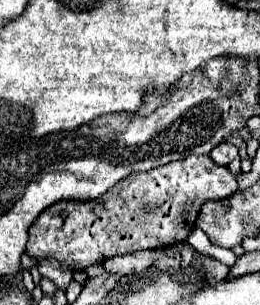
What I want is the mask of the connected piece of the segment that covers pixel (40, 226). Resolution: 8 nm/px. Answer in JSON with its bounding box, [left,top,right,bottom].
[26,155,238,271]

